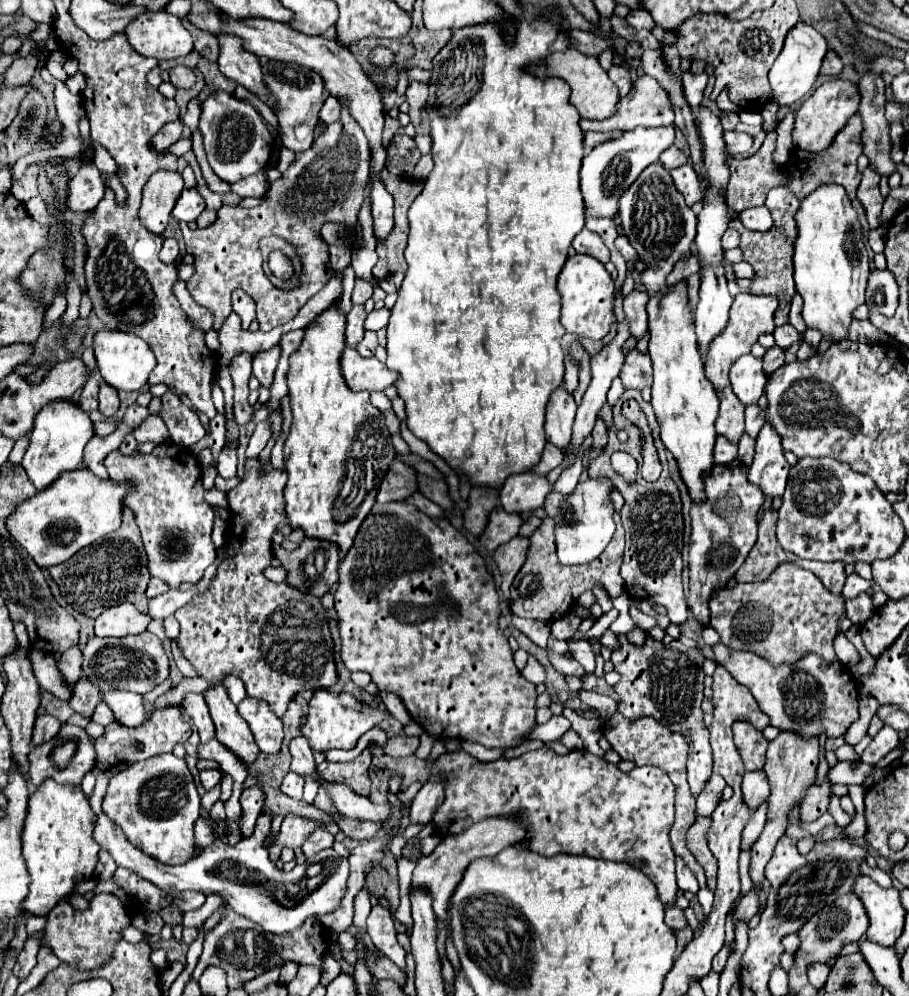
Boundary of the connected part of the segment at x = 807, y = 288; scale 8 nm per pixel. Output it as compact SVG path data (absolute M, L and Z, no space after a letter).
M821 184L807 198L801 200L799 210L795 212L797 222L797 240L795 240L795 284L797 292L805 300L803 318L807 328L819 330L823 336L833 336L835 342L843 340L851 324L853 310L865 302L865 286L869 276L867 248L863 240L863 226L857 220L857 212L841 184Z

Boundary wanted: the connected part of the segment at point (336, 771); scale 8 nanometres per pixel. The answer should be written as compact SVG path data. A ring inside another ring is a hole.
M365 748L357 758L351 762L343 764L333 764L333 762L321 762L317 766L319 776L325 782L341 782L349 784L349 788L359 794L359 796L369 796L371 790L371 780L369 780L369 766L371 766L371 750ZM365 792L365 794L363 794Z

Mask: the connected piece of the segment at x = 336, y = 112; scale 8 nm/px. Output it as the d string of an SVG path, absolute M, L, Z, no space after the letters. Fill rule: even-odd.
M329 96L329 100L323 104L323 108L321 108L321 112L319 112L319 118L321 118L325 124L333 124L340 118L341 105L337 102L337 98ZM329 100L333 100L333 102L329 102Z

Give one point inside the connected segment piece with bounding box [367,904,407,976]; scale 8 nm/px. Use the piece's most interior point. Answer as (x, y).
(380, 922)

